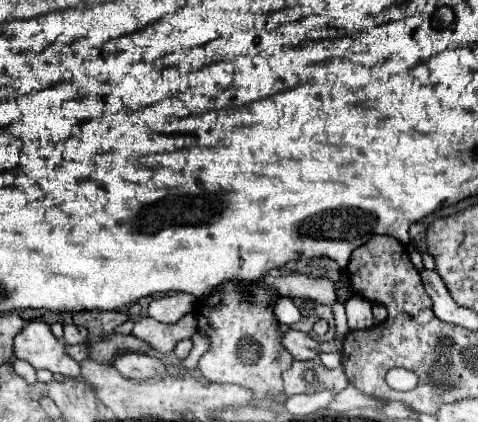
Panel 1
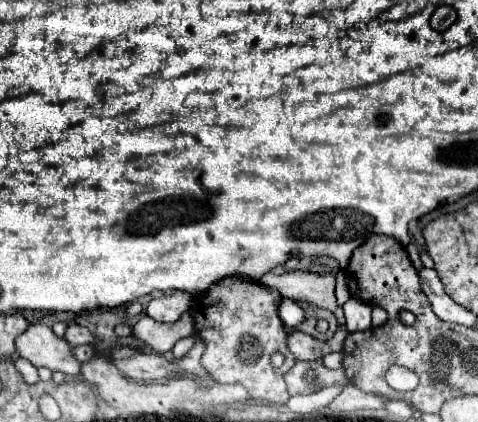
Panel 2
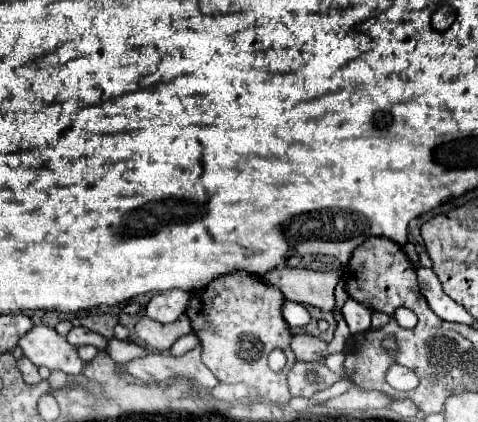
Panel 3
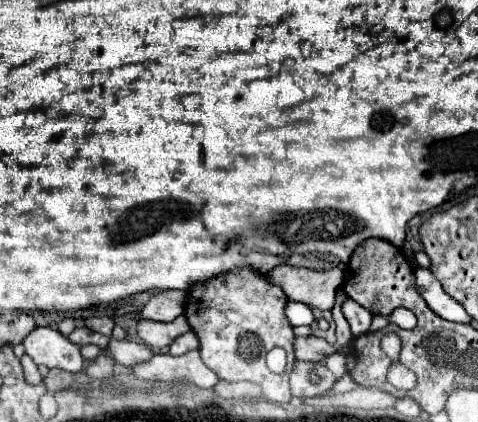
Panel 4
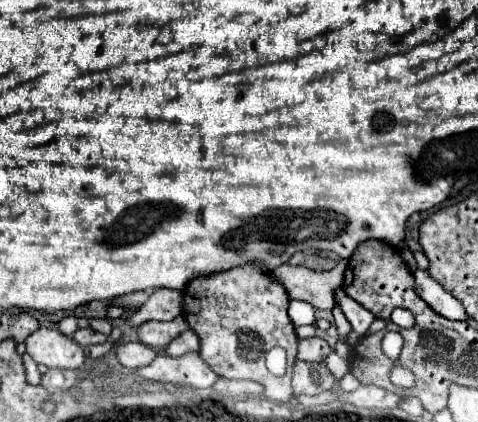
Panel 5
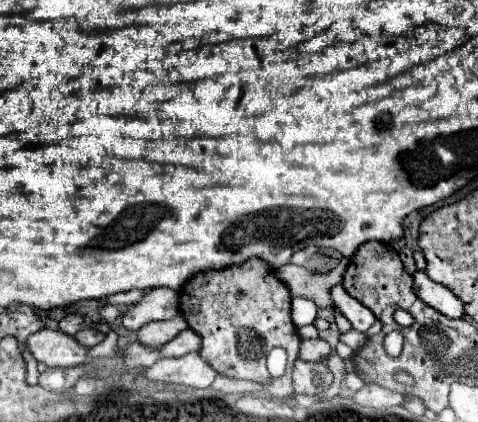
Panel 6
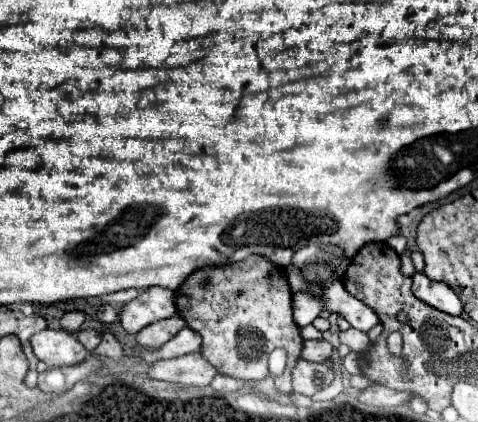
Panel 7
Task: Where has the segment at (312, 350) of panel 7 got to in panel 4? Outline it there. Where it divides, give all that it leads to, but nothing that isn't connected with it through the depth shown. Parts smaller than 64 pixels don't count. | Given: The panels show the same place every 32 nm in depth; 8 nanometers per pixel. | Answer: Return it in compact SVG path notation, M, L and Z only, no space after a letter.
M308 336L308 338L296 338L296 360L306 362L324 362L326 356L330 356L332 346L324 338Z

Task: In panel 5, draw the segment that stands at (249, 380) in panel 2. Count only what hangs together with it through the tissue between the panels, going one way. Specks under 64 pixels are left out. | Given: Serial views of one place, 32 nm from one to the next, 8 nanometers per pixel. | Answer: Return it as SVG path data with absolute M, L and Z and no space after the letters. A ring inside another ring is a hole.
M248 262L244 266L236 266L224 272L216 272L210 276L198 276L184 288L184 304L182 314L190 328L200 338L200 356L202 360L218 374L230 380L256 380L264 386L264 394L276 402L288 402L292 398L292 368L298 352L298 336L294 332L294 324L288 318L290 296L286 288L258 262ZM274 346L282 346L288 352L288 370L284 376L272 376L264 364L266 352Z

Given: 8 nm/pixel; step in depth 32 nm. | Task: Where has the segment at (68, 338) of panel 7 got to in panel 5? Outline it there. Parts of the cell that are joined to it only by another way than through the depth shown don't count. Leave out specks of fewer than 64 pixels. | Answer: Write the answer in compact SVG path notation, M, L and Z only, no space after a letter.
M38 328L26 340L26 352L48 368L82 368L86 354L70 336L52 328Z

